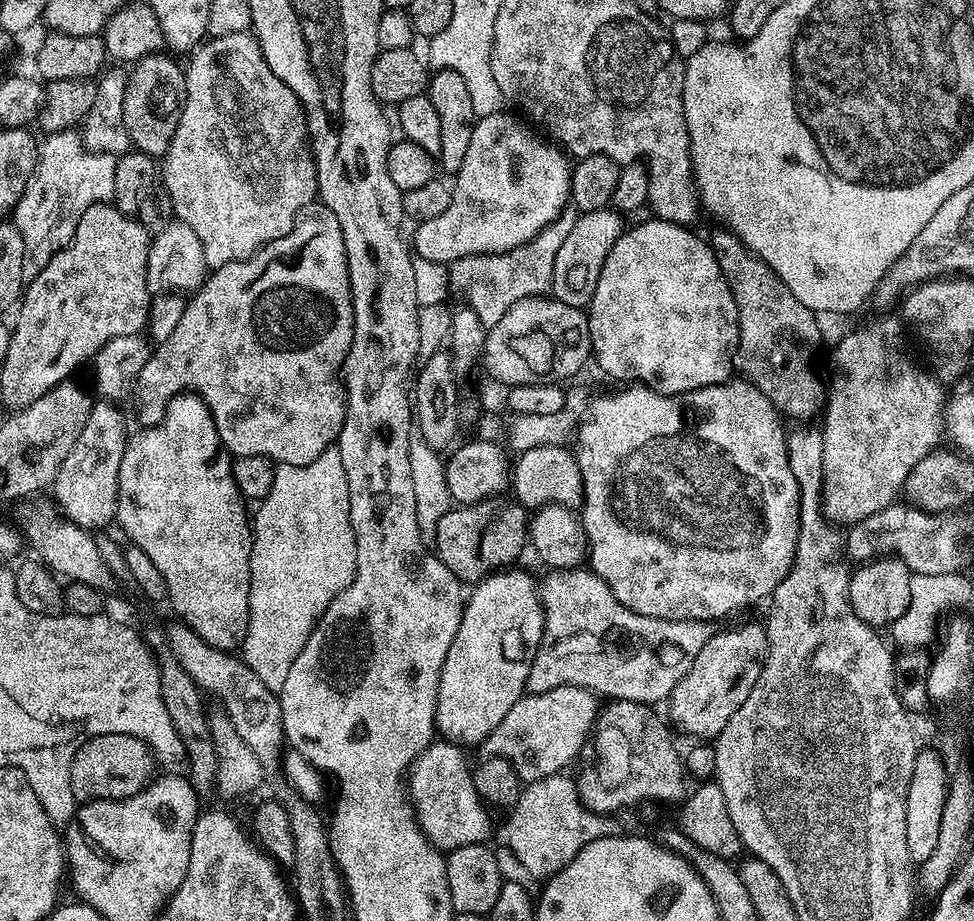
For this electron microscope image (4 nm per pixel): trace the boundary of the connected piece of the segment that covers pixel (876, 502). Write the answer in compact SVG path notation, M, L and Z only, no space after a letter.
M884 316L881 320L876 320L873 324L864 324L857 332L852 332L849 336L844 336L840 340L840 345L832 352L832 377L826 380L826 403L822 409L822 417L824 416L824 428L822 427L822 435L824 437L824 478L822 487L824 487L824 512L833 525L851 526L857 520L865 520L870 514L881 512L883 508L893 503L896 492L901 491L903 484L908 480L910 470L914 470L914 466L918 466L918 462L923 456L933 451L937 447L936 439L942 436L942 416L946 404L945 389L939 380L925 369L919 368L914 361L908 357L908 352L904 349L904 330L905 325L902 323L901 317Z

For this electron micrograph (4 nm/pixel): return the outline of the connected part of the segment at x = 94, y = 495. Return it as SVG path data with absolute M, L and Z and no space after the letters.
M103 398L93 403L90 418L86 418L86 426L74 442L74 450L66 454L66 462L62 462L56 474L54 487L56 500L60 503L59 511L80 528L104 530L116 519L118 466L126 443L124 416L120 407L119 403Z

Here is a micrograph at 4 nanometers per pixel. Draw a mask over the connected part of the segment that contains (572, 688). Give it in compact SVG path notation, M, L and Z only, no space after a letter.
M560 684L545 692L524 694L518 703L510 706L506 718L498 722L498 726L488 735L486 748L493 756L504 756L512 763L516 775L521 781L533 782L547 776L563 773L564 768L576 755L579 757L585 751L586 741L593 730L598 717L598 697L589 688L580 688L577 684Z

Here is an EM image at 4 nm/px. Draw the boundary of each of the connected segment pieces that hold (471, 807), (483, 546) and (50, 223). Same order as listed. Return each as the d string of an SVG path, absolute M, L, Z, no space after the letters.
M445 740L435 741L410 766L410 790L421 833L433 848L449 852L462 845L483 843L490 832L487 805L477 794L470 768L464 766L463 749Z
M489 498L477 504L449 507L447 514L440 519L434 529L436 536L435 555L461 582L479 582L494 572L507 569L520 556L520 551L526 548L530 540L530 512L523 504L512 498Z
M75 131L54 132L43 137L36 169L14 209L14 223L24 249L24 274L31 278L50 262L54 253L76 237L78 222L90 206L112 200L117 157L110 152L90 152Z

